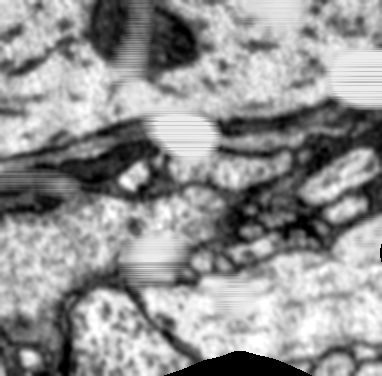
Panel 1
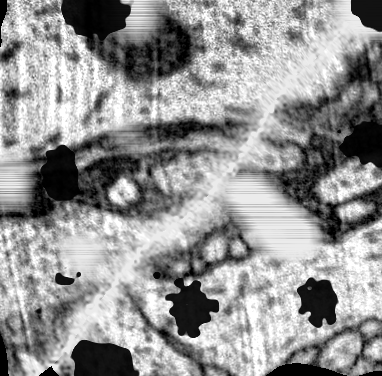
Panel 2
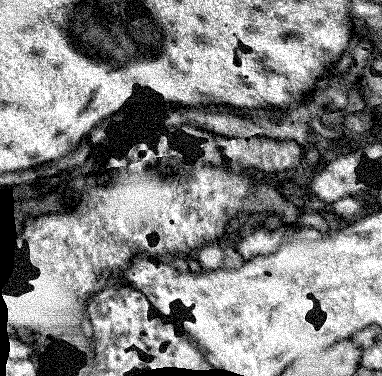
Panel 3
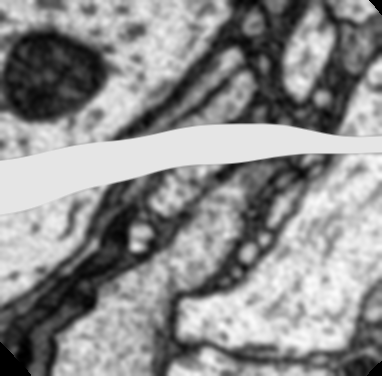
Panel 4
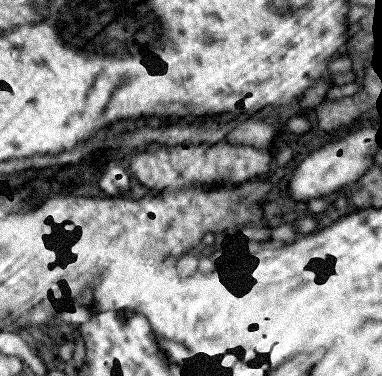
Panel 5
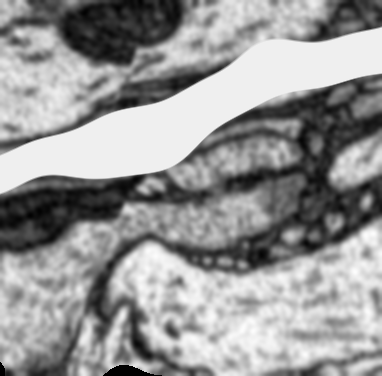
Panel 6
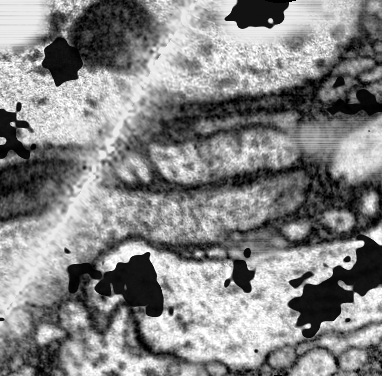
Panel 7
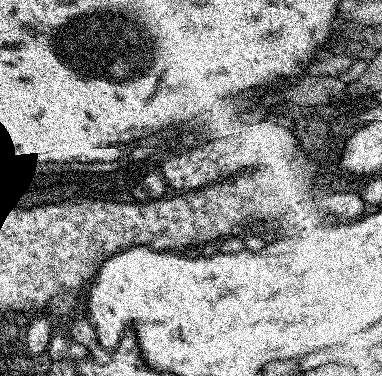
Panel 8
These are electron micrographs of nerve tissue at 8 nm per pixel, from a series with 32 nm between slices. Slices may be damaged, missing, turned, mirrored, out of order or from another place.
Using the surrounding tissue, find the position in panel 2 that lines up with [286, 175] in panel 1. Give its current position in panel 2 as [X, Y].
[297, 172]

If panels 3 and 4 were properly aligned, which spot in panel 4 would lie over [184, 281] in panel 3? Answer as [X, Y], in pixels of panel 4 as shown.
[238, 299]

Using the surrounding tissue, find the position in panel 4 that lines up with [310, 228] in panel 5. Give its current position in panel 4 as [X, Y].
[329, 124]

